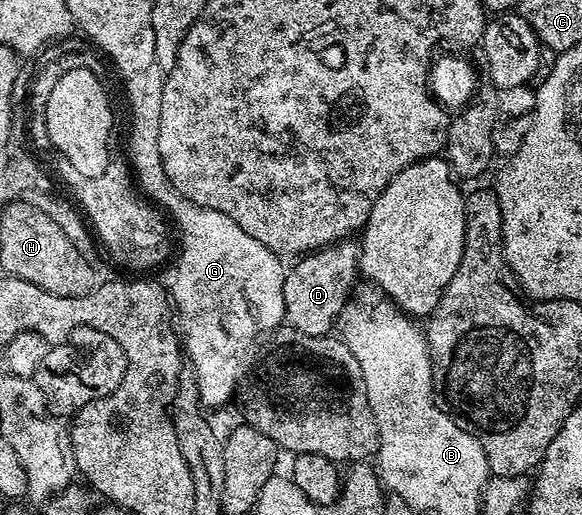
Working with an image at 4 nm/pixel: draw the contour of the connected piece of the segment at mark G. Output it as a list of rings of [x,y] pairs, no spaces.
[[[128,127],[127,138],[127,161],[135,175],[136,185],[150,203],[158,207],[166,206],[170,214],[168,217],[173,217],[181,229],[181,255],[173,270],[173,283],[168,283],[167,290],[175,303],[175,318],[183,335],[183,354],[195,372],[202,407],[225,406],[229,397],[238,393],[247,367],[254,361],[253,349],[264,340],[265,334],[282,325],[285,316],[283,284],[287,273],[286,263],[281,263],[284,261],[271,252],[271,248],[259,244],[255,236],[247,236],[247,232],[243,232],[235,220],[223,216],[223,212],[195,205],[169,184],[169,178],[163,172],[163,160],[159,156],[159,130],[134,130]]]

